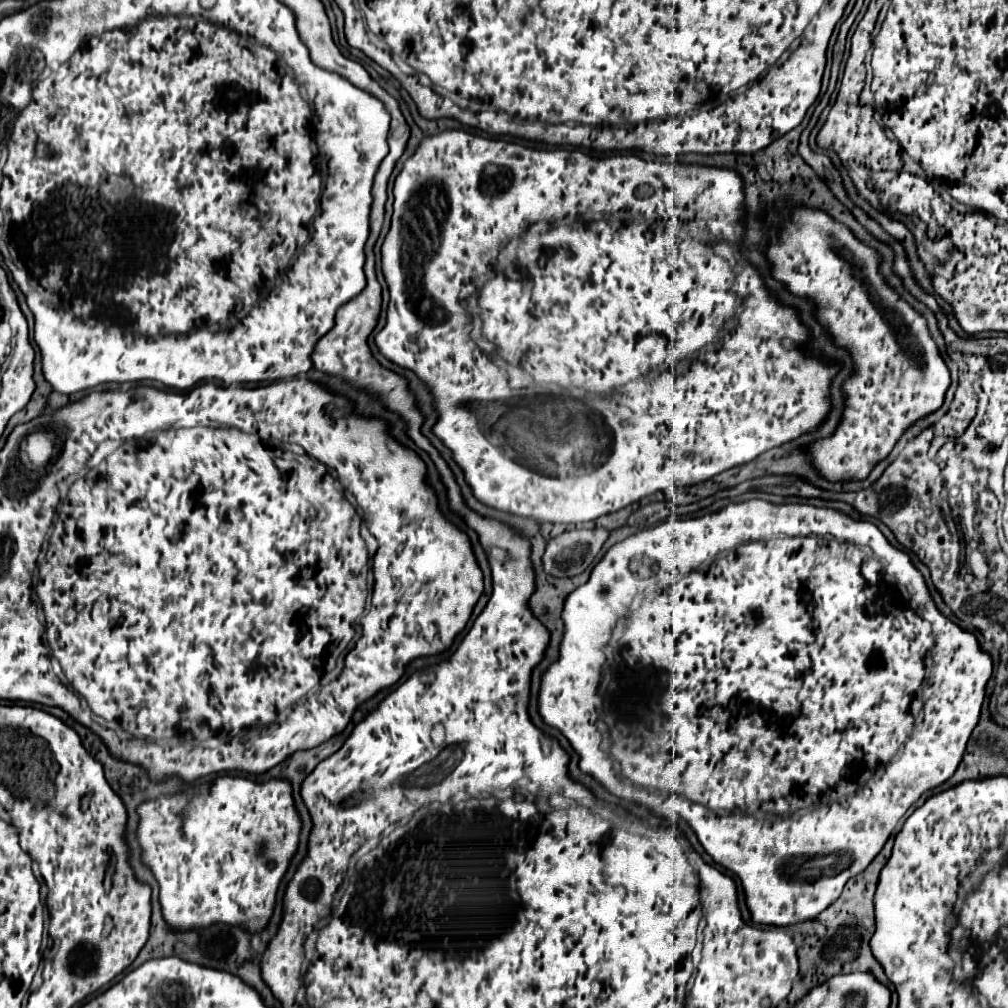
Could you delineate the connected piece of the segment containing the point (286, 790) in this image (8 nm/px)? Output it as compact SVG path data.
M223 775L217 777L201 795L163 795L155 801L141 803L137 813L141 817L137 833L143 859L159 881L163 917L173 929L201 929L213 921L229 925L247 923L251 929L261 929L263 919L271 917L279 881L285 875L289 859L297 851L299 841L301 821L293 805L291 785L287 781L271 779L263 785L257 785L243 777Z

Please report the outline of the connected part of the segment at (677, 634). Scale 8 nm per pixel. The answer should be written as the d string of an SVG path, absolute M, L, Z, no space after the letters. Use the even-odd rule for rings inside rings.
M753 499L727 505L719 513L709 513L697 519L669 519L657 527L643 529L613 545L593 567L589 581L577 587L567 597L561 615L565 623L559 651L561 657L543 675L539 691L539 713L545 723L557 727L569 739L569 743L581 757L581 771L593 775L613 795L647 805L663 817L675 817L675 813L681 815L693 827L699 843L713 857L713 861L739 875L753 923L793 925L815 919L841 895L845 883L851 877L859 875L875 859L875 855L883 849L885 841L893 833L897 821L907 813L907 809L917 803L921 795L939 787L955 773L965 753L971 731L979 721L985 685L991 679L991 655L981 651L975 635L963 631L943 615L941 631L935 633L935 625L929 621L929 617L925 617L925 611L919 613L919 603L913 599L913 593L909 593L903 581L923 581L921 573L911 565L909 555L889 545L889 541L873 523L853 521L851 517L835 509L799 503L771 505L767 501ZM651 587L667 589L653 591L651 595L647 595L643 605L635 613L631 613L629 627L619 641L621 649L615 651L615 665L611 667L613 677L601 693L605 723L613 739L613 747L607 753L607 747L603 743L603 731L599 731L595 723L599 707L597 691L599 683L603 681L605 663L603 647L611 639L617 621L625 613L629 613L633 599L649 591Z

